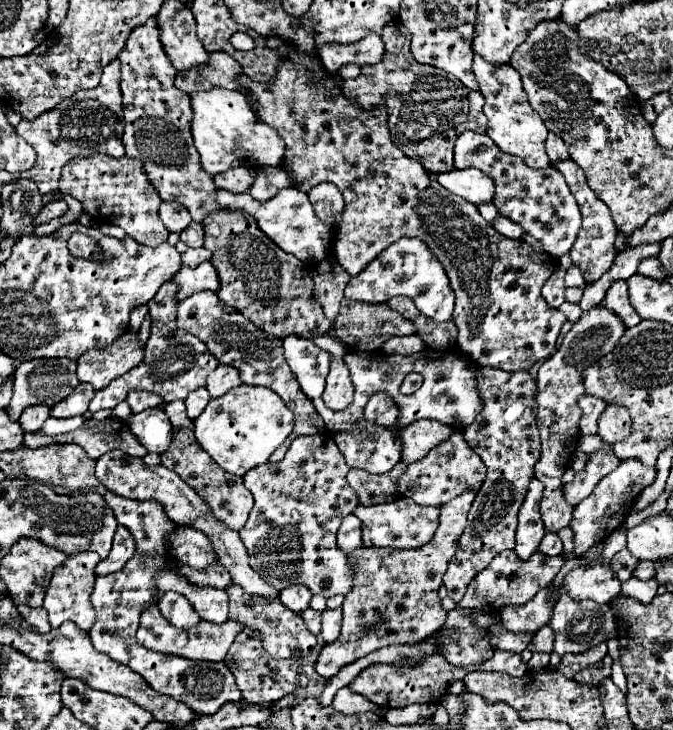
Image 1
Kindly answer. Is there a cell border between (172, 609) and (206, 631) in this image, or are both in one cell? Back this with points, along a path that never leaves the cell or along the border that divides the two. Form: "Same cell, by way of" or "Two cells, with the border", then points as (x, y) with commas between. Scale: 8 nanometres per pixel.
Two cells, with the border (138, 629), (143, 611), (151, 605), (158, 605), (163, 617), (170, 621), (171, 625), (178, 628), (190, 629), (197, 625), (200, 620)

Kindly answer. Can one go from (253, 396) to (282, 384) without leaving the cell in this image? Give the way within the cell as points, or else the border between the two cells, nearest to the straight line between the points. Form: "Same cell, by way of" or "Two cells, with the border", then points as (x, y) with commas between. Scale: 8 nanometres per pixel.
Two cells, with the border (242, 384), (263, 386), (271, 389), (271, 391), (274, 391), (281, 397), (285, 405), (293, 412), (293, 430), (269, 457), (269, 462)

